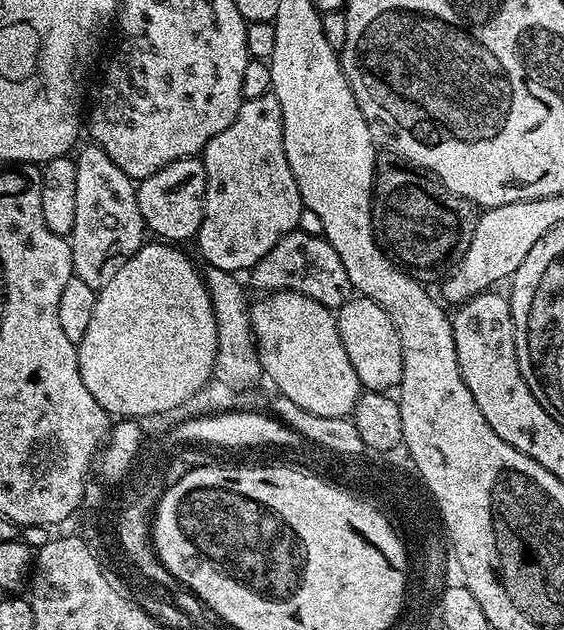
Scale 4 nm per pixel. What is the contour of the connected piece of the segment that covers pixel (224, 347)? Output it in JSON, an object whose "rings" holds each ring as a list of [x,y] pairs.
{"rings":[[[208,268],[205,273],[207,290],[211,296],[213,315],[217,319],[217,359],[214,380],[231,389],[243,389],[255,385],[264,376],[263,364],[259,358],[259,347],[255,344],[255,333],[251,329],[249,300],[243,294],[240,278],[233,273]]]}

